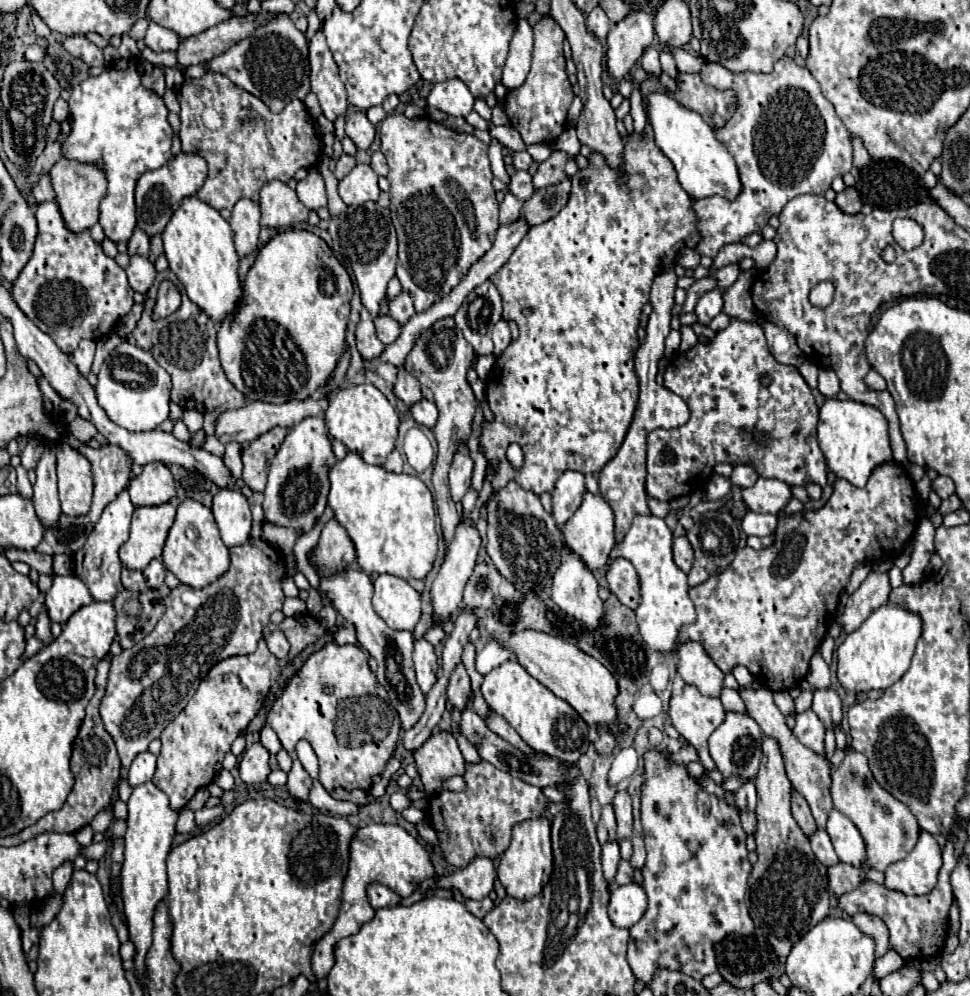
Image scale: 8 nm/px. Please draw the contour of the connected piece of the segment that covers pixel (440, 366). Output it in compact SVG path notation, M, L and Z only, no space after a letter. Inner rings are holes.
M454 318L438 320L436 324L432 324L432 328L428 328L428 332L424 332L424 336L420 336L420 340L416 340L416 348L412 348L412 352L408 352L408 356L404 360L404 368L408 368L408 372L412 372L418 378L420 388L422 388L422 396L426 400L434 402L438 408L438 414L440 414L436 426L432 428L436 442L438 442L438 456L434 462L432 486L436 490L434 500L436 500L446 548L452 542L454 532L460 524L460 516L454 508L454 502L452 502L450 490L448 490L448 470L450 470L450 464L454 460L456 448L460 448L460 440L464 440L464 444L466 444L470 434L472 434L474 410L478 406L474 392L466 380L466 372L472 368L474 360L476 360L476 352L466 342L462 332L456 328Z

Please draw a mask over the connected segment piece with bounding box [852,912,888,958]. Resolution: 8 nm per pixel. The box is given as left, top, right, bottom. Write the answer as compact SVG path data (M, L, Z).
M860 912L860 914L852 916L852 922L864 934L874 938L874 942L876 942L876 958L884 956L884 952L888 950L888 928L886 928L886 924L878 916L872 916L872 914L866 914L866 912Z

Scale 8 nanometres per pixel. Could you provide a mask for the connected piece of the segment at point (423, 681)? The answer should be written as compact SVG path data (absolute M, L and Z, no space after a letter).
M424 638L414 642L414 668L416 668L416 678L418 678L422 692L428 694L436 682L438 658L436 658L434 646Z

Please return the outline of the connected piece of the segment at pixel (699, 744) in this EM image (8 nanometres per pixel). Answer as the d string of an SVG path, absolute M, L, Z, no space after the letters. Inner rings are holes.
M684 686L684 692L670 698L672 726L696 748L698 758L708 754L710 734L724 722L726 710L718 698L702 696L696 686Z

